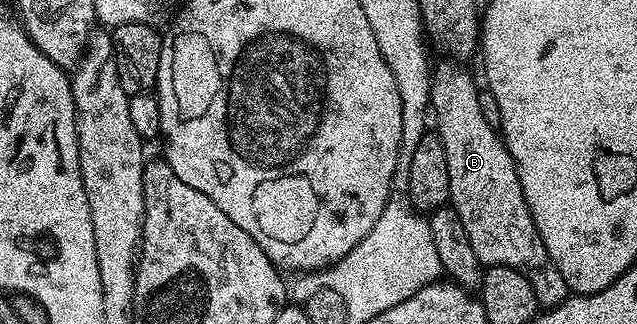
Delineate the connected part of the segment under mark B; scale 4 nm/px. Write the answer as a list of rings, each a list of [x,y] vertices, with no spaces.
[[[445,61],[449,63],[441,63],[432,68],[431,93],[429,94],[429,106],[431,108],[432,118],[437,119],[437,127],[435,127],[436,135],[443,141],[443,153],[447,153],[447,173],[449,174],[449,203],[455,209],[455,213],[459,213],[459,217],[463,220],[463,229],[467,229],[467,237],[471,237],[471,246],[475,249],[475,257],[479,257],[479,261],[486,268],[490,267],[510,267],[519,273],[523,273],[523,277],[527,277],[527,281],[531,281],[531,287],[535,289],[535,297],[538,304],[542,308],[557,307],[564,299],[569,298],[571,292],[567,281],[563,281],[563,273],[559,273],[559,269],[553,263],[553,258],[547,253],[547,245],[543,245],[543,237],[539,237],[539,229],[535,229],[535,221],[531,217],[531,209],[527,205],[527,201],[523,195],[523,185],[519,183],[519,173],[515,169],[515,161],[511,157],[511,153],[505,147],[505,140],[501,138],[498,128],[487,125],[487,121],[483,118],[483,112],[479,110],[479,97],[477,92],[479,84],[464,71],[462,64],[457,61]]]

